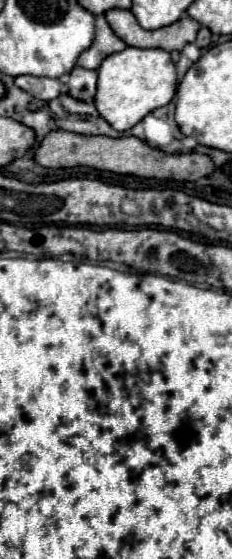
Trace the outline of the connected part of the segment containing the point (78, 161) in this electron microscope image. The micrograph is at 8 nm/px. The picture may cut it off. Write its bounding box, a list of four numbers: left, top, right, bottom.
[36,131,214,181]

